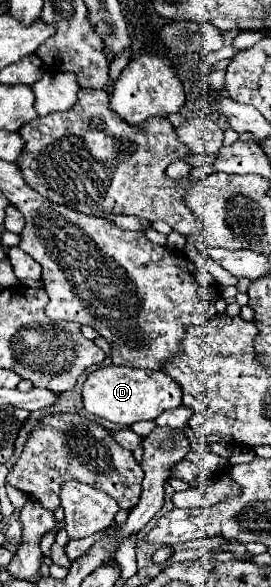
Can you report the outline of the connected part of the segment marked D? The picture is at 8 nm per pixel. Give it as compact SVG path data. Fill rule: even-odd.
M99 367L83 383L83 405L89 413L113 421L117 425L131 425L135 421L155 419L167 409L181 405L181 387L163 371L131 369L131 367Z

